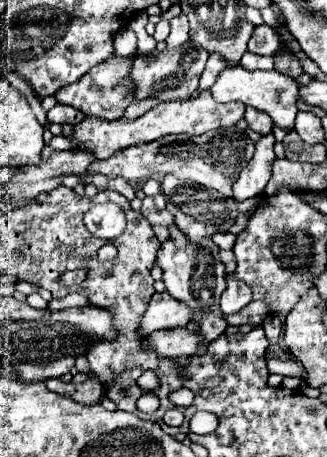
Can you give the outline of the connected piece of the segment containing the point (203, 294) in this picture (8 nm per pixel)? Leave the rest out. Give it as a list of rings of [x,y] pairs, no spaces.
[[[176,224],[168,226],[168,230],[170,230],[170,238],[162,242],[156,256],[156,264],[164,270],[162,278],[166,282],[166,292],[174,294],[178,300],[182,300],[194,310],[194,320],[200,322],[200,332],[204,336],[204,344],[198,350],[206,350],[208,342],[216,340],[228,328],[220,312],[220,294],[226,290],[224,264],[218,256],[220,250],[210,238],[204,238],[200,242],[188,240]]]

